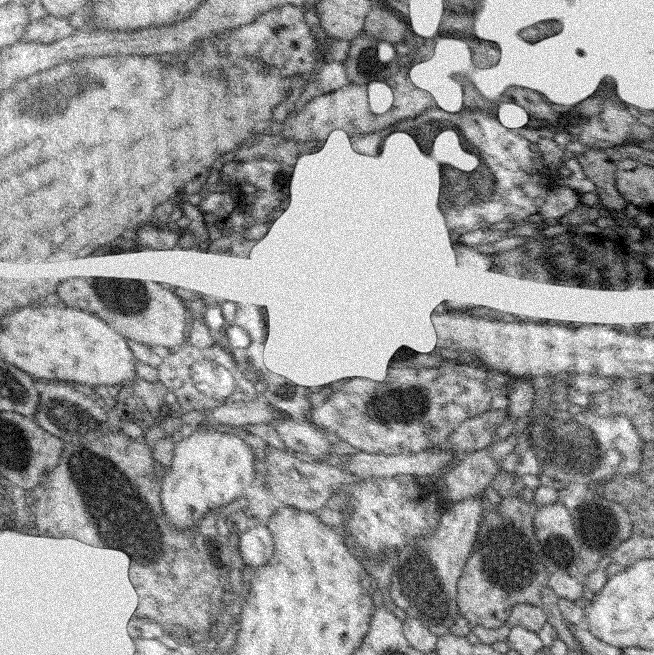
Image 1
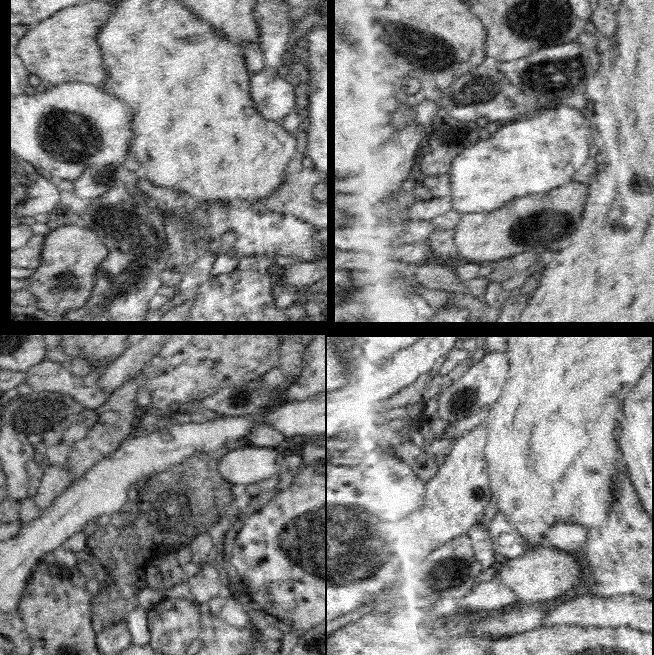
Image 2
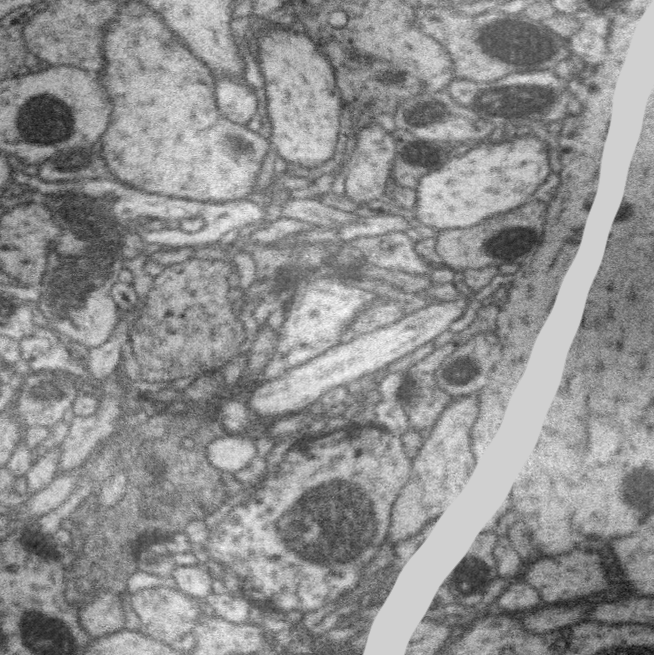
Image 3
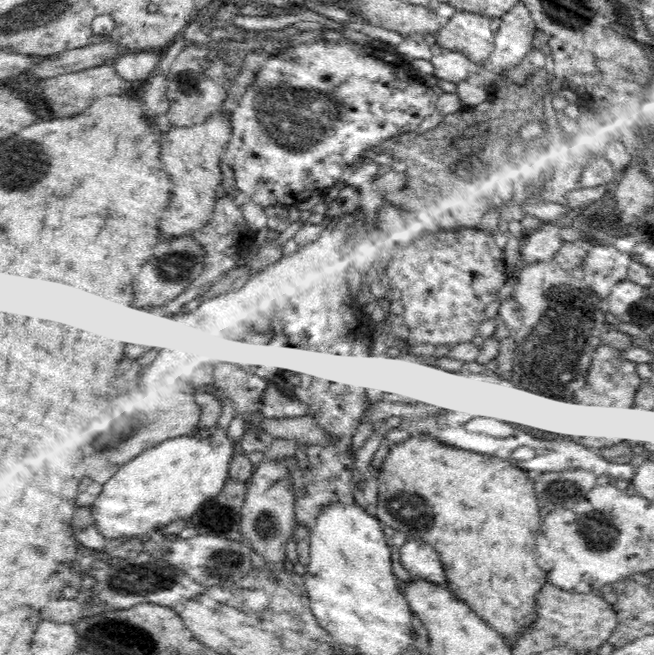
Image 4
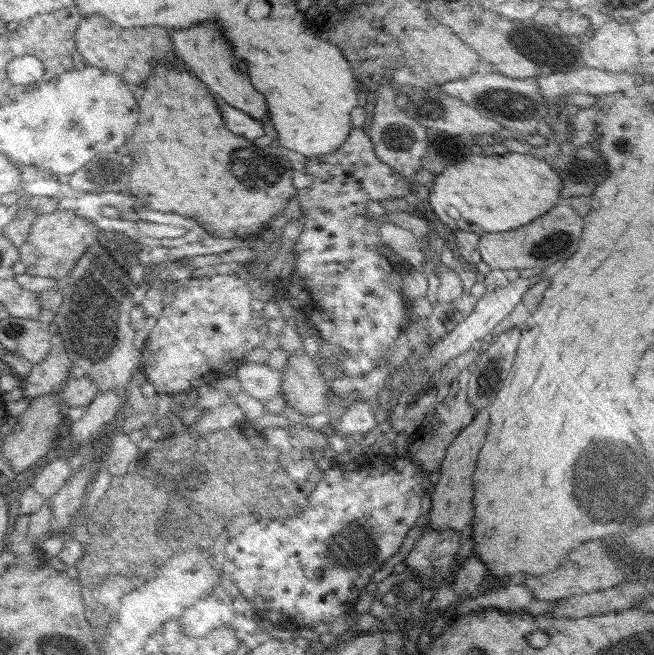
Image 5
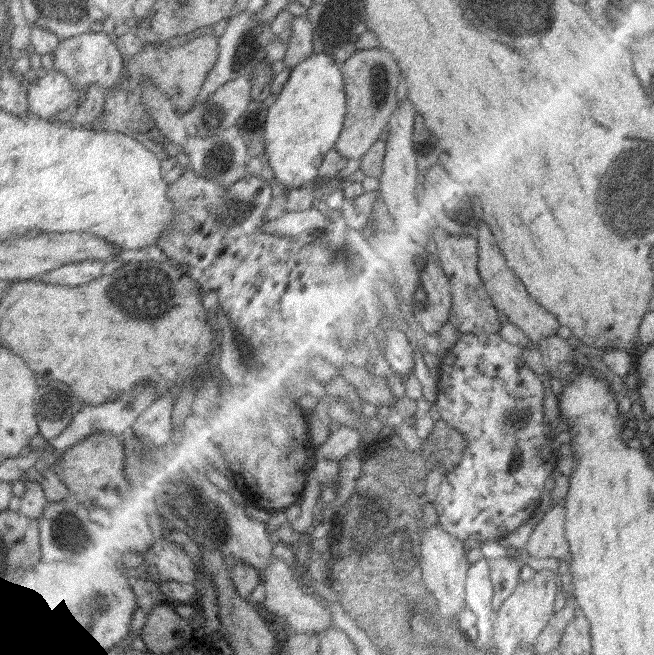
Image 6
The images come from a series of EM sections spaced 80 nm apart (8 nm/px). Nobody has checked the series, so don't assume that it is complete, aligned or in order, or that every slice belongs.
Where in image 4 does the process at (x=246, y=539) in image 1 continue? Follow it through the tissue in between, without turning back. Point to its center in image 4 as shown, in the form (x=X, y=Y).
(x=421, y=560)

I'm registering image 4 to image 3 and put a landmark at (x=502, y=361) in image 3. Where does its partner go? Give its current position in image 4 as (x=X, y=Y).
(x=131, y=270)

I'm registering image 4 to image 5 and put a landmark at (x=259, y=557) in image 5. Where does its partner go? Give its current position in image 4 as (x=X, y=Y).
(x=402, y=107)

